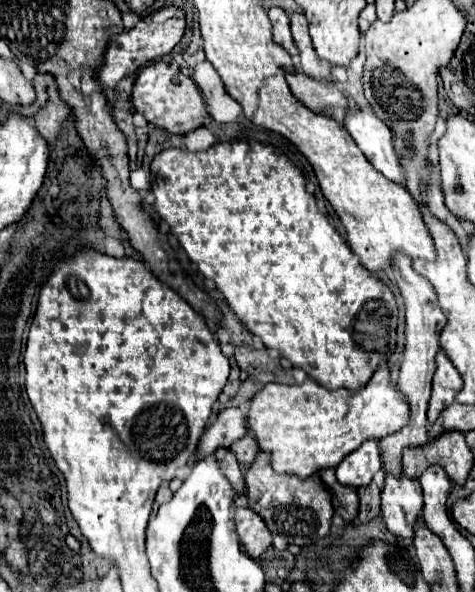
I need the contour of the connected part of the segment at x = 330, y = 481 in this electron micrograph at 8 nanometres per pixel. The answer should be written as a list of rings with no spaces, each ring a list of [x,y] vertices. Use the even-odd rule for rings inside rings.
[[[323,469],[321,473],[321,481],[325,483],[325,487],[331,493],[333,499],[333,507],[335,513],[343,517],[343,521],[351,523],[357,517],[359,511],[359,501],[357,501],[357,491],[351,487],[343,487],[341,483],[337,483],[335,479],[335,469]]]

